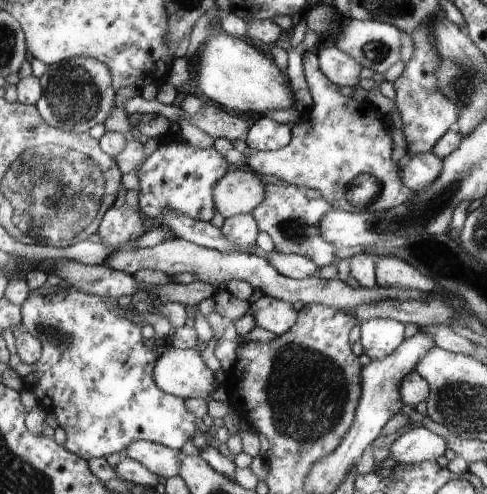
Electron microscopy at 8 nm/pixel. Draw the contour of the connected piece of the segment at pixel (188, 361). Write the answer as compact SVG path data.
M172 344L155 365L156 383L166 393L189 399L209 399L220 384L205 363L205 358L194 349L177 349Z

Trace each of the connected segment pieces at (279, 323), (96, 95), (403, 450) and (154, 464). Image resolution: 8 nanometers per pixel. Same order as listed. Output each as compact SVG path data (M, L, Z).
M264 294L254 304L250 304L249 312L256 318L257 326L278 335L289 331L297 322L297 311L290 301Z
M74 57L62 63L48 65L48 72L42 73L39 81L43 93L35 107L40 110L45 121L65 133L88 133L90 128L108 119L115 109L111 72L103 62L96 59Z
M423 425L404 433L389 447L389 454L396 459L397 464L412 464L425 460L436 460L444 455L447 442L442 435Z
M137 441L120 454L123 458L129 456L140 461L143 465L146 465L148 470L158 476L164 476L164 478L178 475L179 466L181 465L181 456L176 449L160 443L151 443L150 441Z

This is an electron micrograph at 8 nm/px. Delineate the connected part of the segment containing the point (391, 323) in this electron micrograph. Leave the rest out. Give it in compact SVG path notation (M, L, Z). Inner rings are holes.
M374 317L360 324L360 344L371 360L388 356L406 340L404 323L386 317Z

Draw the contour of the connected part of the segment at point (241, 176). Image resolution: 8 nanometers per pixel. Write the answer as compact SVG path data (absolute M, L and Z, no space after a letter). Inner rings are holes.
M247 167L230 169L213 188L218 214L227 219L238 213L251 213L265 199L262 179Z

